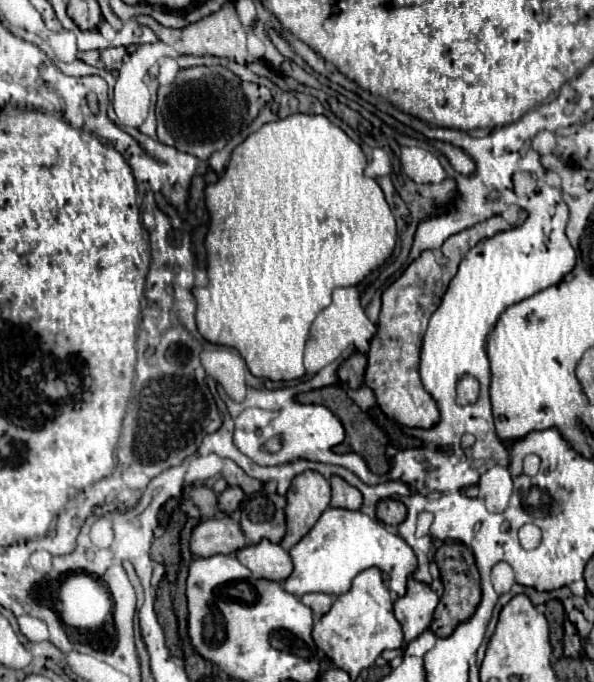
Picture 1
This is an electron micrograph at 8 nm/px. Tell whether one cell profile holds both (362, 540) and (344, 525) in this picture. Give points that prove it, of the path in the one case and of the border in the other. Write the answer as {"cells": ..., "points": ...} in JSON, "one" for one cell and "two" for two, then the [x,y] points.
{"cells":"one","points":[[351,533]]}

